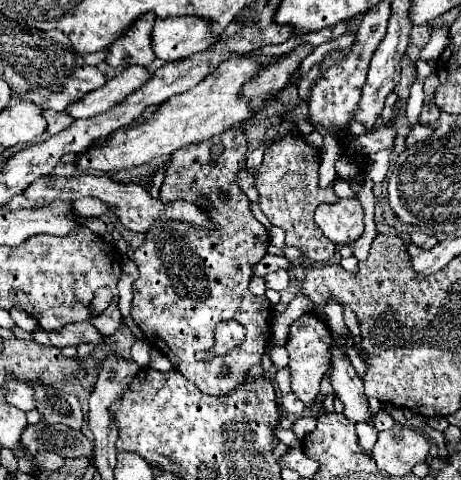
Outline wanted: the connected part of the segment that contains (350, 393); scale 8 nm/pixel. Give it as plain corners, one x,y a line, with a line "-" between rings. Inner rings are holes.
337,343
331,345
329,383
335,389
335,395
345,403
345,417
349,417
349,421
353,423
367,421
369,413
367,397
363,393
363,381

